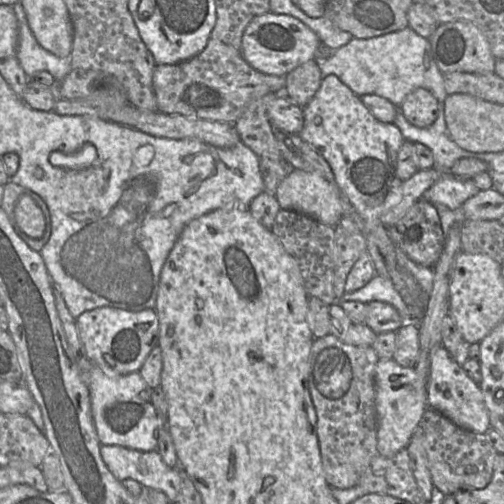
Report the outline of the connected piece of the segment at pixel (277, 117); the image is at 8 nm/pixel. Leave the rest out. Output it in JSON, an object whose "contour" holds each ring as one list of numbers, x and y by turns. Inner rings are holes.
{"contour":[[284,94,277,95,267,106,268,117,276,129,298,134,304,125,302,107,290,101]]}

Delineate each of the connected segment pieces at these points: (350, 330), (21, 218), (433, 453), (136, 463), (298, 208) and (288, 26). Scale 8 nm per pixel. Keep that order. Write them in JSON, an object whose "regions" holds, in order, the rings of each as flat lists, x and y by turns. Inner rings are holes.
{"regions":[[[339,303,329,306,331,335,354,346,372,346,377,334,364,323,354,323,346,315]],[[22,194,15,205,14,219,18,229,27,236,38,239,45,232,45,216,35,203,26,194]],[[429,407,424,411,413,436,421,439,437,498,454,495,460,489,483,489,491,481,497,452,486,433,462,429]],[[102,445,100,453,106,466,118,481,136,480,143,488,160,490,165,493,169,502,176,503,181,481,180,468,167,466,157,450,142,452,118,445]],[[291,169,288,175,278,185,275,198,281,209,302,213,332,227,343,216,342,193,336,182,329,182,317,173]],[[271,11,254,17,242,36,241,53,255,70,268,75,285,76,299,65,316,59,322,43,308,26,297,18]]]}

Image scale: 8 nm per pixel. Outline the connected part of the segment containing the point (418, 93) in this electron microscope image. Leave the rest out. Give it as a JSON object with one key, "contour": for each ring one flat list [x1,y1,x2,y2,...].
{"contour":[[417,88,405,97,399,110,409,123,416,127,425,128,437,119,439,103,430,91]]}

